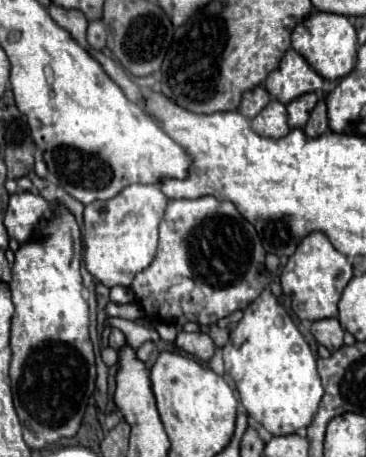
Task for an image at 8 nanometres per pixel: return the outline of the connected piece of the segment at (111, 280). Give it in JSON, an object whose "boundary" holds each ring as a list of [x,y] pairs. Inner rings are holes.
{"boundary":[[[129,185],[119,195],[107,201],[93,201],[85,207],[85,267],[105,287],[129,287],[133,277],[147,269],[157,253],[157,227],[165,215],[167,197],[159,185]]]}

